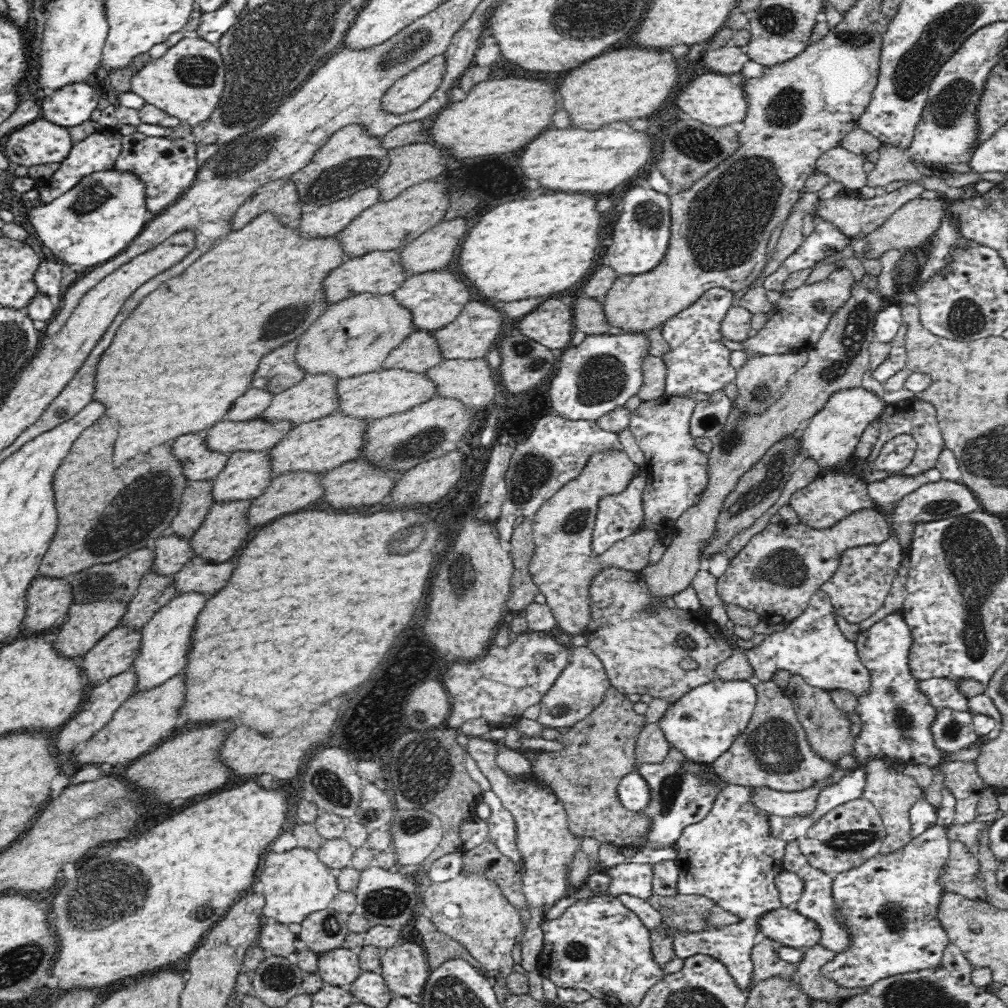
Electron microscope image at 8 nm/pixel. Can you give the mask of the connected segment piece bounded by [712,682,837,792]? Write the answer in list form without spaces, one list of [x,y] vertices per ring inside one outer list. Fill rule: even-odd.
[[[774,682],[756,683],[758,702],[752,718],[746,728],[732,741],[730,748],[719,756],[712,764],[714,769],[725,776],[727,784],[750,785],[759,789],[768,788],[774,792],[804,792],[834,780],[836,764],[819,759],[809,747],[805,732],[794,710],[794,703],[787,690],[780,688]]]

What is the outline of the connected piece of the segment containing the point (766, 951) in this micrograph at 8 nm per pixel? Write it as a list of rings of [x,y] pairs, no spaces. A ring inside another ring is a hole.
[[[764,936],[756,946],[754,946],[754,982],[758,982],[767,976],[777,974],[793,976],[797,966],[786,962],[780,956],[782,949],[786,948],[778,940],[773,940],[770,936]]]

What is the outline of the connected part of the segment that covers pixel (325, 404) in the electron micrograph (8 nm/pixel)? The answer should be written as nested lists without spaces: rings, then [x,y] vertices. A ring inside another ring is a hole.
[[[331,372],[308,374],[301,382],[286,388],[282,392],[276,393],[272,404],[266,408],[266,412],[261,416],[269,417],[270,419],[290,419],[298,424],[299,422],[329,415],[339,410],[342,406],[342,395],[338,391],[341,380],[338,375]]]

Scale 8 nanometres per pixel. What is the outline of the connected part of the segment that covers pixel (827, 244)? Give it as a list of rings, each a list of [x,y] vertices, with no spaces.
[[[815,218],[812,234],[806,237],[796,252],[782,262],[778,272],[768,276],[768,280],[764,282],[766,290],[778,292],[778,294],[784,293],[790,274],[794,274],[796,270],[814,267],[816,262],[828,260],[835,252],[846,250],[850,242],[851,237],[846,236],[840,229]]]

